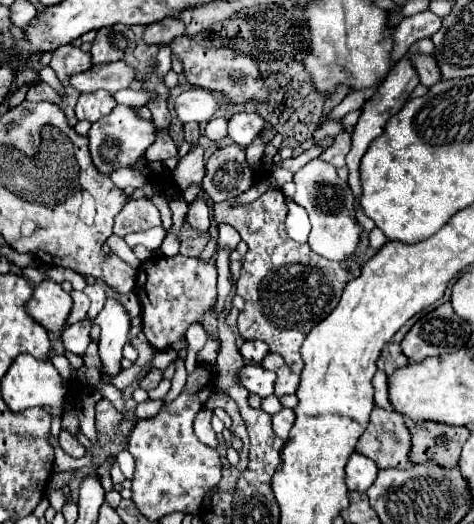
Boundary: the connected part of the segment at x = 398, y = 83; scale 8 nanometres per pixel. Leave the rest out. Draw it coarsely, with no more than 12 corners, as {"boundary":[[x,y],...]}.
{"boundary":[[431,39],[413,43],[363,105],[347,155],[349,187],[359,209],[359,163],[419,85],[411,57],[435,53]]}

